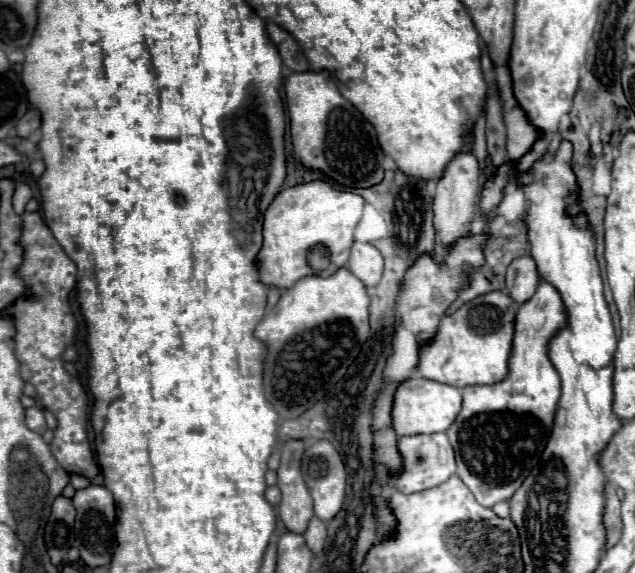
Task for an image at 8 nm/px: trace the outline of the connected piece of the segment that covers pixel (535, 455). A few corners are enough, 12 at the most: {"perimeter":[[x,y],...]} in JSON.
{"perimeter":[[557,288],[519,306],[507,378],[463,388],[447,436],[483,506],[539,464],[561,396]]}

